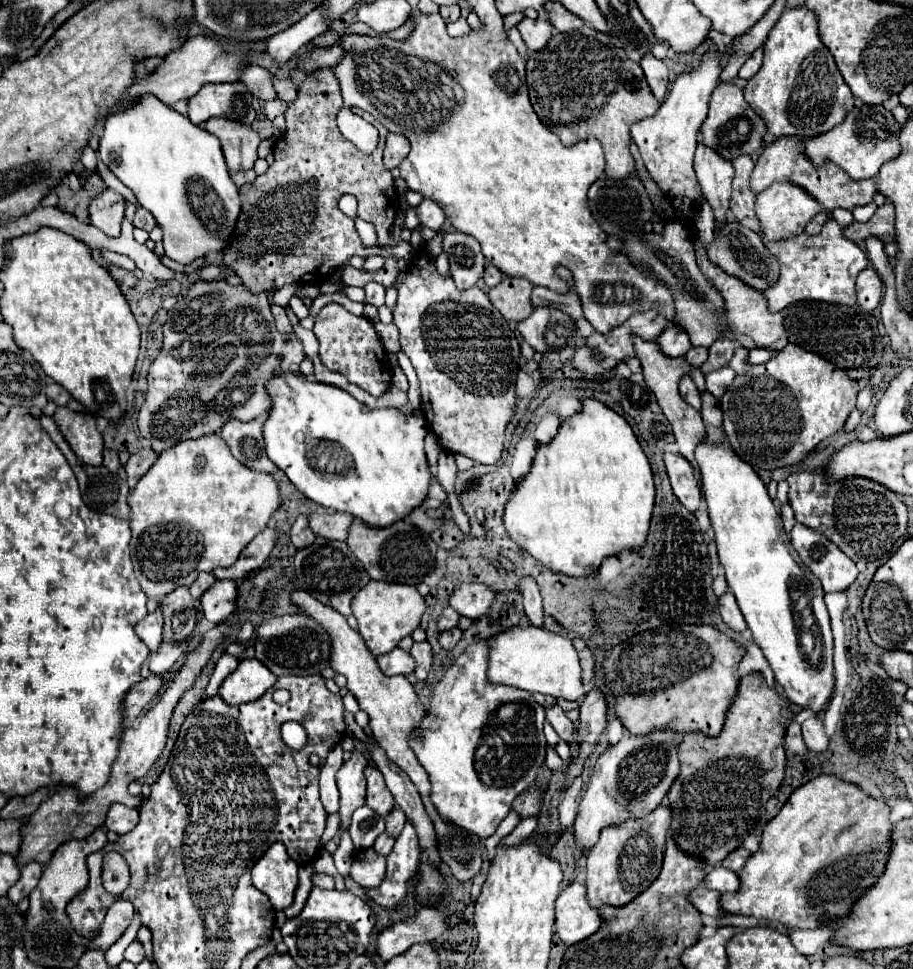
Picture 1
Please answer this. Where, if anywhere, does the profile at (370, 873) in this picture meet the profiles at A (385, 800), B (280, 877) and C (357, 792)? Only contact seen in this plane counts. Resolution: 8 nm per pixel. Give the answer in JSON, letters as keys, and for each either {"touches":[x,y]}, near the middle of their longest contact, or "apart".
{"A":"apart","B":"apart","C":"apart"}

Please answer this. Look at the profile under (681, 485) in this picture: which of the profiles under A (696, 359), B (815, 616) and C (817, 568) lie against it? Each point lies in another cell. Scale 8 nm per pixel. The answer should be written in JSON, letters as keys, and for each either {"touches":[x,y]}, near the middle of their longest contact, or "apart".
{"A":"apart","B":{"touches":[700,487]},"C":"apart"}

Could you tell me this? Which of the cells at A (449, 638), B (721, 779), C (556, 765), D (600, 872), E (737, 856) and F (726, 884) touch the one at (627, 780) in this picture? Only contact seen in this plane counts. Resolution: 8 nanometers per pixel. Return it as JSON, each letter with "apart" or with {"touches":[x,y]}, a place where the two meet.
{"A":"apart","B":{"touches":[679,769]},"C":"apart","D":{"touches":[623,822]},"E":"apart","F":"apart"}

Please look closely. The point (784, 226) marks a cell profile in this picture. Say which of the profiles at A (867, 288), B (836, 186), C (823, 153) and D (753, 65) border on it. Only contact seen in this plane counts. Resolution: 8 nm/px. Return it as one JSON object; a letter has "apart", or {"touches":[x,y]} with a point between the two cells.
{"A":"apart","B":{"touches":[799,185]},"C":"apart","D":"apart"}

